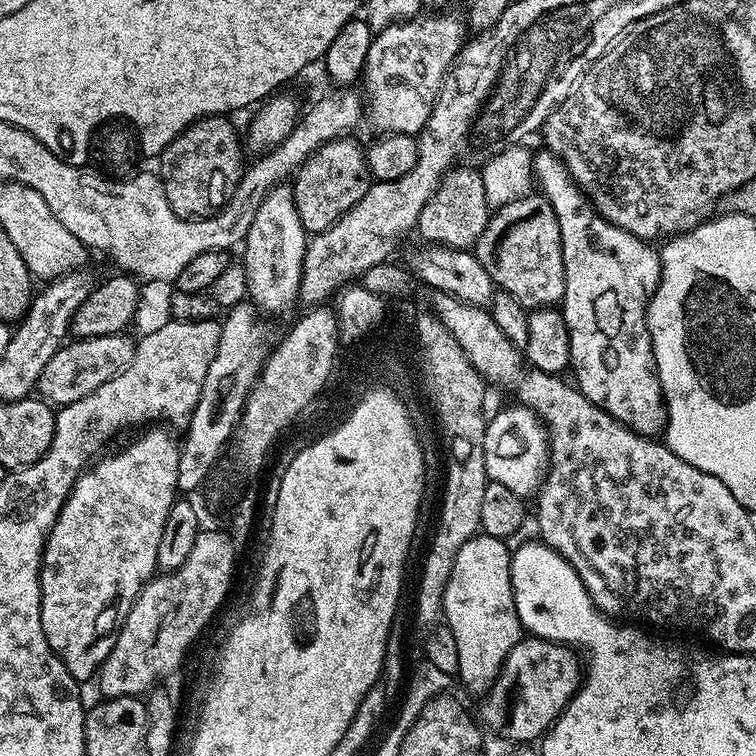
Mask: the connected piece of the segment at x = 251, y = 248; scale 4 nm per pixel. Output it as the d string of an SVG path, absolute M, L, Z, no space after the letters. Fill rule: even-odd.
M284 182L277 184L268 191L262 206L258 206L242 245L242 265L248 283L247 299L261 313L284 312L292 303L297 303L309 239L309 233L304 231L298 218L291 187Z

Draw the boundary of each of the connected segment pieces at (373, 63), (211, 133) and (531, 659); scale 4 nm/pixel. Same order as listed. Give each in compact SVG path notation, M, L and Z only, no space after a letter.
M440 10L435 14L413 16L411 20L391 24L386 26L386 30L373 35L362 77L362 96L366 101L367 119L372 119L377 133L400 133L415 137L426 126L436 104L436 95L439 94L452 65L456 63L456 55L466 43L465 21L461 17L459 20L454 13L448 11Z
M203 116L200 120L195 120L193 124L189 126L186 130L182 130L182 134L178 134L174 138L174 142L170 142L170 146L166 146L166 150L161 152L158 157L158 163L160 163L160 168L158 167L158 175L161 182L164 184L164 193L166 198L170 202L170 206L174 210L176 216L182 216L186 220L201 220L204 216L212 216L215 212L220 211L223 208L224 203L228 201L234 194L234 190L240 184L240 178L242 175L242 169L245 167L246 160L244 161L240 157L240 148L242 152L242 136L236 133L236 128L231 124L231 119L228 116Z
M521 638L514 650L510 650L492 689L479 701L479 719L489 733L503 736L505 740L539 741L564 713L565 706L571 702L581 683L582 660L569 645L556 644L552 640Z

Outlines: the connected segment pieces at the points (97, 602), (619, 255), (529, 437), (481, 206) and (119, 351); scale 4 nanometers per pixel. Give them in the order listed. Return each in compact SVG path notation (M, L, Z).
M164 426L149 427L147 430L141 431L139 434L136 434L141 434L141 436L134 437L133 440L125 446L125 448L120 448L117 450L117 452L109 451L107 454L101 455L95 462L89 463L88 467L80 473L80 477L78 477L74 482L72 493L70 493L66 498L66 502L62 506L62 510L58 514L58 518L54 522L54 526L52 527L52 529L50 530L50 534L48 535L48 541L46 542L46 546L44 547L44 557L42 558L42 562L40 563L40 609L42 610L42 630L46 634L46 642L50 642L50 646L54 650L54 654L56 655L56 657L58 657L58 659L64 663L64 665L66 666L66 670L70 670L70 674L74 679L77 680L77 682L85 682L84 680L90 679L91 676L93 679L93 677L95 677L97 673L99 673L102 662L106 662L106 658L110 654L110 650L114 650L114 642L118 638L120 627L122 627L124 624L126 614L132 608L132 603L136 600L136 595L139 594L142 589L144 589L145 584L147 584L148 581L152 579L154 573L157 571L156 563L158 562L158 542L160 541L160 539L162 539L162 526L166 526L166 514L170 514L170 506L178 498L178 489L176 483L178 482L178 454L180 453L180 446L177 437L172 437L171 434L167 431L171 432L167 427Z
M547 150L537 151L532 157L532 175L535 187L539 195L544 196L550 202L554 214L558 218L558 230L560 231L560 241L562 242L562 258L564 259L564 298L562 301L562 313L565 324L569 330L571 360L570 372L576 375L574 379L575 387L579 388L580 393L590 402L599 404L609 412L618 422L622 422L630 430L637 432L639 436L656 438L664 431L664 426L668 422L668 411L664 405L664 391L660 388L660 379L656 373L656 365L652 359L652 339L648 333L648 297L658 286L660 281L660 253L651 243L639 240L634 234L606 222L596 213L596 208L587 200L584 192L572 181L572 175L566 170L566 166L560 161L553 152Z
M506 406L488 421L484 457L489 481L507 486L519 496L531 497L539 491L549 465L547 428L531 408Z
M457 166L444 175L440 185L434 190L434 194L422 206L422 214L418 218L415 231L420 232L421 241L428 244L439 244L445 248L456 248L459 250L475 249L482 230L486 230L490 206L486 202L486 190L482 186L480 172L472 166Z
M128 334L85 340L73 339L61 346L54 358L50 358L50 362L46 362L46 370L42 370L40 375L39 395L53 406L78 402L78 398L94 394L94 390L98 390L102 382L110 382L110 378L119 374L130 362L130 358L134 358L135 349L133 337L128 337Z

